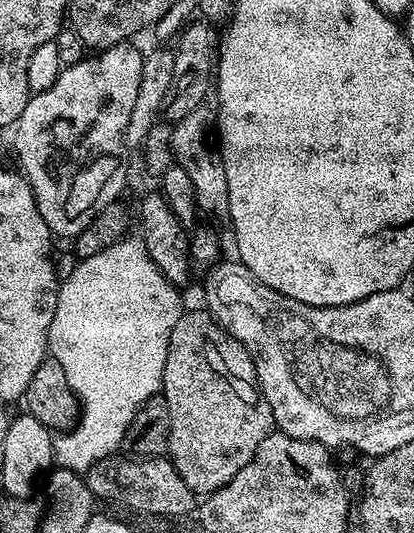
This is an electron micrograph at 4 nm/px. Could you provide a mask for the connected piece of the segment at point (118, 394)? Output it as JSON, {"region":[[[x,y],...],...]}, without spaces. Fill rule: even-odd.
{"region":[[[126,238],[120,240],[118,244],[107,246],[94,256],[84,257],[80,261],[81,265],[70,274],[69,277],[60,281],[57,289],[57,305],[55,306],[55,318],[51,318],[51,330],[49,331],[49,351],[48,355],[63,366],[63,374],[67,374],[67,380],[71,382],[73,393],[77,395],[79,401],[79,419],[72,428],[62,431],[53,441],[53,458],[58,468],[70,468],[82,474],[88,473],[92,464],[98,464],[100,460],[107,460],[118,451],[120,444],[126,443],[129,427],[135,418],[137,411],[143,407],[150,398],[161,392],[161,383],[163,382],[163,370],[167,362],[167,350],[171,342],[171,330],[175,330],[175,322],[179,322],[183,311],[181,305],[181,296],[178,285],[173,284],[155,266],[155,262],[149,256],[149,251],[145,245],[137,238]]]}

